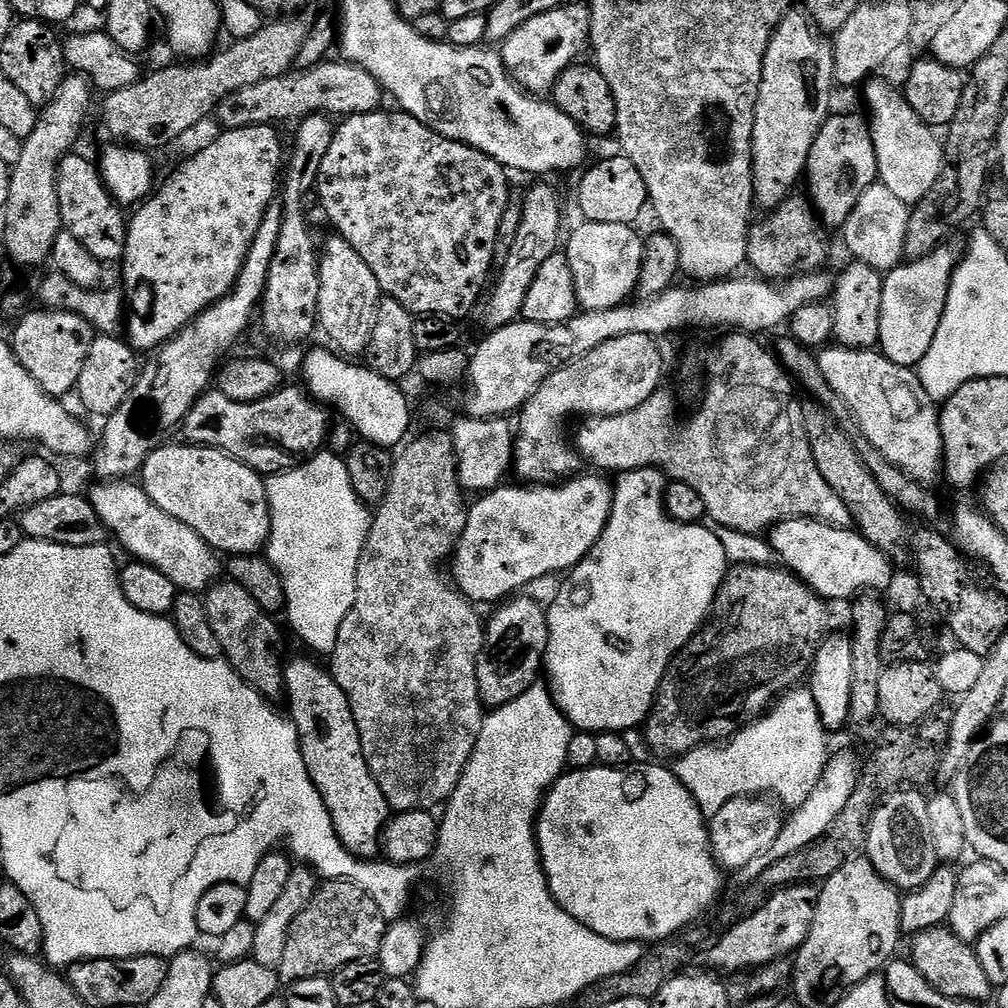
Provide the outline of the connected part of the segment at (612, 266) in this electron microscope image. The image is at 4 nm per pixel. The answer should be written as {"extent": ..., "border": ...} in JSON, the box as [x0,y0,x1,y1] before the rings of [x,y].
{"extent":[566,222,646,312],"border":[[[580,222],[580,225],[572,232],[572,237],[566,240],[566,255],[570,274],[574,274],[574,290],[576,291],[577,305],[585,312],[597,312],[598,310],[610,310],[625,303],[628,295],[636,292],[640,281],[640,267],[642,266],[642,254],[646,247],[645,241],[640,240],[635,227],[626,224],[611,224],[610,222]]]}

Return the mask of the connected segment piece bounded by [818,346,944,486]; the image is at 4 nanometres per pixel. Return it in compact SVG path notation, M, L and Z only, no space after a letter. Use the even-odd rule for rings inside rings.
M828 346L818 359L835 399L852 411L871 451L882 454L895 468L923 486L932 486L936 479L941 479L944 443L938 404L922 390L920 377L913 369L890 362L879 350L866 348Z

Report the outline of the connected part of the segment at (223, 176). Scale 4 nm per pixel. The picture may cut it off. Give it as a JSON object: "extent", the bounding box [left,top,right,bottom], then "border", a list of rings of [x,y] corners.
{"extent":[122,124,286,353],"border":[[[271,124],[221,131],[213,144],[194,153],[162,188],[157,187],[132,212],[137,211],[133,216],[131,213],[122,261],[122,291],[126,301],[126,339],[133,348],[141,353],[160,349],[236,285],[250,242],[258,234],[258,226],[262,226],[262,218],[277,199],[282,184],[286,144],[276,132],[279,131]]]}

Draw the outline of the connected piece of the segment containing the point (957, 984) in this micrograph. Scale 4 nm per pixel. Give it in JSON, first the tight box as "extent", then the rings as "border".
{"extent":[910,926,994,1002],"border":[[[947,926],[931,928],[925,932],[917,932],[911,937],[912,953],[910,959],[912,965],[946,998],[958,998],[959,1000],[978,1000],[987,1002],[993,999],[994,986],[990,978],[986,978],[986,973],[982,970],[982,962],[978,962],[978,954],[975,947],[969,941],[958,938],[952,929]]]}

